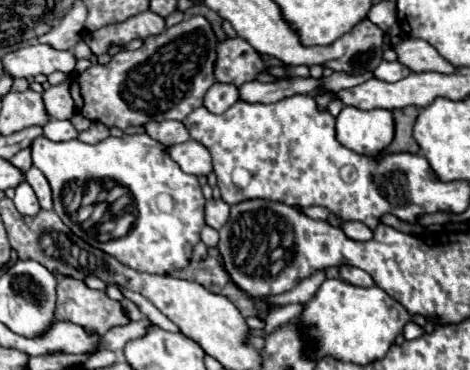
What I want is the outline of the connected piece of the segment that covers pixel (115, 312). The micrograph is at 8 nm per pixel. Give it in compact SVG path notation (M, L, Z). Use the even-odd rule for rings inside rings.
M62 277L62 281L58 281L58 287L56 287L56 319L72 321L72 323L76 323L88 331L94 331L98 335L106 333L110 327L130 323L130 319L126 317L126 313L118 301L112 301L104 291L94 291L84 281L76 281L70 277Z

